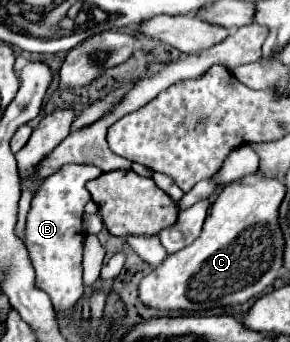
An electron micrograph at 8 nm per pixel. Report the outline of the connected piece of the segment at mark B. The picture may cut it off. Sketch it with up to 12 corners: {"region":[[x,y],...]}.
{"region":[[96,165],[38,187],[24,243],[56,315],[84,293],[82,229]]}

